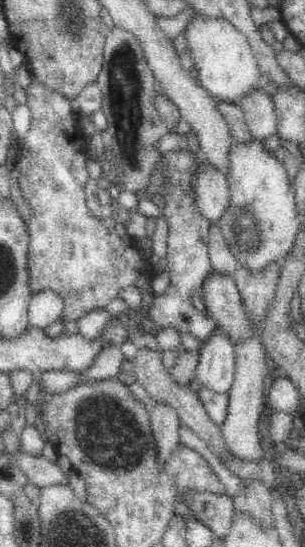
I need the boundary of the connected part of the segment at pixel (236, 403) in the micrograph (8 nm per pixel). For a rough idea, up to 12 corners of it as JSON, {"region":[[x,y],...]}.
{"region":[[234,342],[235,378],[221,436],[237,460],[262,458],[265,347]]}

